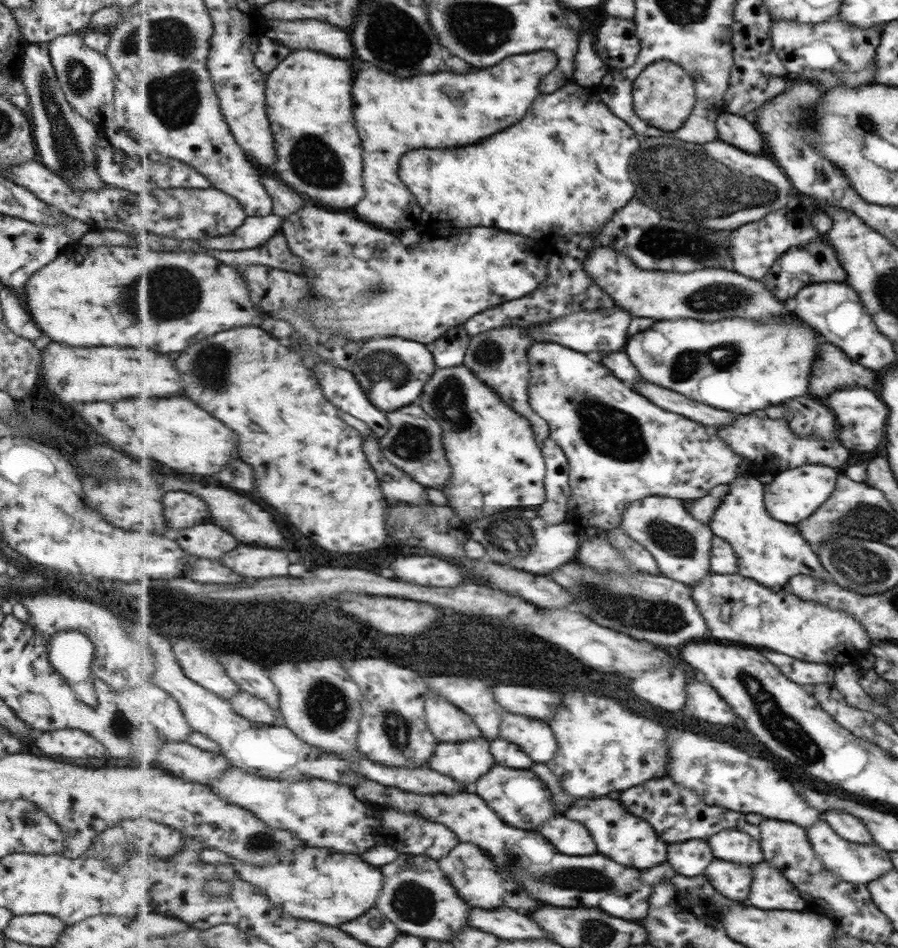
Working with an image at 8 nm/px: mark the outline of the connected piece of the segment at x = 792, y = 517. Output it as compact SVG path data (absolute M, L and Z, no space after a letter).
M820 464L780 471L774 482L767 486L766 509L773 518L797 526L829 496L838 474L834 468Z

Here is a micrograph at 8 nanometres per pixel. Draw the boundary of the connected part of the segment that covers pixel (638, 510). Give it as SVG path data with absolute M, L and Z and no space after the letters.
M655 495L642 501L635 500L623 515L620 527L653 553L661 573L666 577L693 586L714 574L711 568L711 540L716 535L714 529L695 517L683 500Z

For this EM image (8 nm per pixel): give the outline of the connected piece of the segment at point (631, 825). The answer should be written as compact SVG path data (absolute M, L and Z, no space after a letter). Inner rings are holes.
M609 796L596 798L580 798L579 804L571 808L569 812L571 820L579 820L591 828L591 834L595 836L595 842L599 844L599 852L605 856L611 856L613 860L619 860L619 864L627 864L633 868L653 868L663 862L667 862L667 842L657 836L658 831L653 830L652 825L647 820L635 816L629 812L625 805L619 800L612 799ZM617 824L617 826L615 826Z

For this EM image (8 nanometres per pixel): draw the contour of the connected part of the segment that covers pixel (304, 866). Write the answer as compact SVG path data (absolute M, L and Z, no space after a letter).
M205 848L199 855L206 863L232 864L243 880L252 882L266 894L287 916L339 927L364 916L369 908L376 906L385 884L380 867L365 862L361 855L340 853L328 848L299 848L292 855L277 858L275 866L245 862L217 849Z

